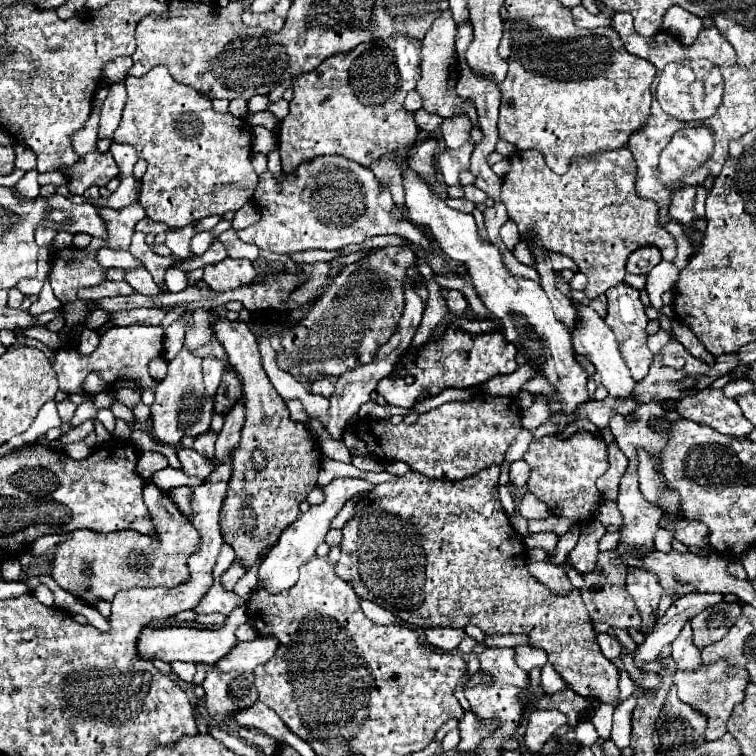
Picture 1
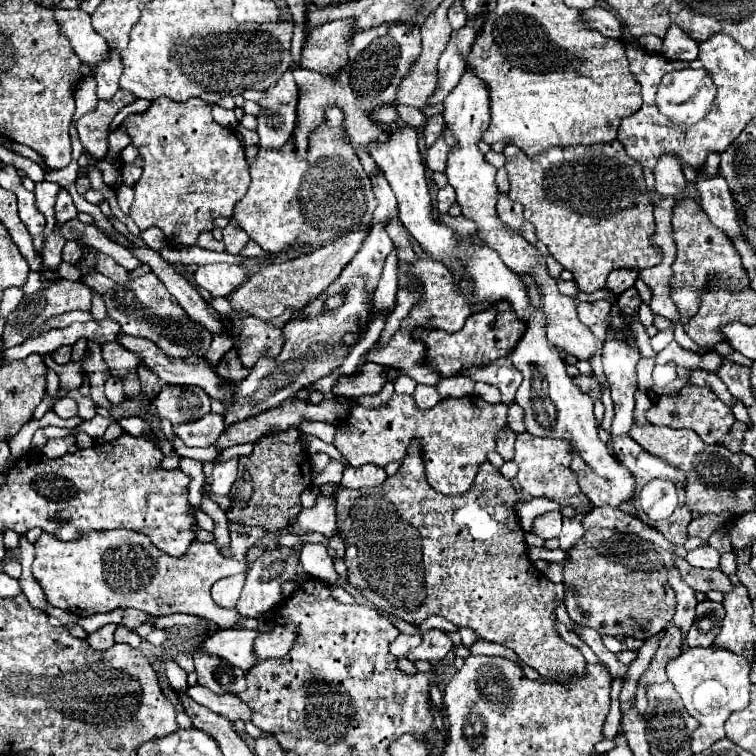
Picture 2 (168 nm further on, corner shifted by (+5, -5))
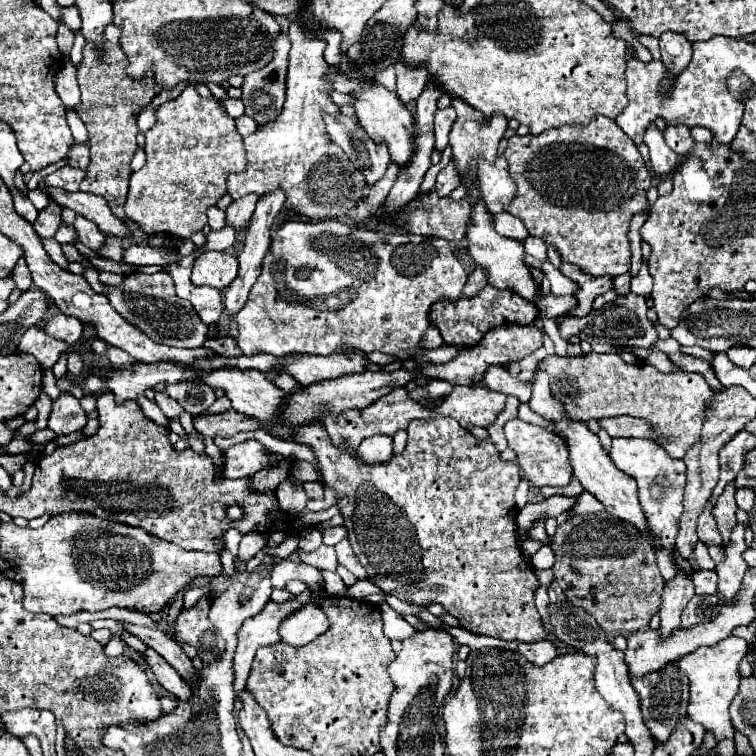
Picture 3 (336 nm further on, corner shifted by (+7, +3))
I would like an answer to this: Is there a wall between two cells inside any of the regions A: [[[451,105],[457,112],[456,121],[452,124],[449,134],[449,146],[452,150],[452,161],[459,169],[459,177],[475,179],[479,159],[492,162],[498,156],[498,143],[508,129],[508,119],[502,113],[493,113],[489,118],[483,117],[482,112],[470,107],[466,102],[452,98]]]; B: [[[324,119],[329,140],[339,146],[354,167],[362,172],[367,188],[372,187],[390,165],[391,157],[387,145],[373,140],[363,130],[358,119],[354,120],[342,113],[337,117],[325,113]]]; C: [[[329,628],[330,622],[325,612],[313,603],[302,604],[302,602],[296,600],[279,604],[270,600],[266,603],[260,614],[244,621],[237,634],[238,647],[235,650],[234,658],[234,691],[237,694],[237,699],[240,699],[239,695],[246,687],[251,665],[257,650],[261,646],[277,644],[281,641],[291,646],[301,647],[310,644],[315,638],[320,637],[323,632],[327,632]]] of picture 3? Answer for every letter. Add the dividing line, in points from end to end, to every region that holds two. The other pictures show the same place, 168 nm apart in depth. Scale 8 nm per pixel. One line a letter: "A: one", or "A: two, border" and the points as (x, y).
A: one
B: one
C: two, border (305, 605), (298, 611), (291, 613), (281, 622), (278, 629), (281, 640)

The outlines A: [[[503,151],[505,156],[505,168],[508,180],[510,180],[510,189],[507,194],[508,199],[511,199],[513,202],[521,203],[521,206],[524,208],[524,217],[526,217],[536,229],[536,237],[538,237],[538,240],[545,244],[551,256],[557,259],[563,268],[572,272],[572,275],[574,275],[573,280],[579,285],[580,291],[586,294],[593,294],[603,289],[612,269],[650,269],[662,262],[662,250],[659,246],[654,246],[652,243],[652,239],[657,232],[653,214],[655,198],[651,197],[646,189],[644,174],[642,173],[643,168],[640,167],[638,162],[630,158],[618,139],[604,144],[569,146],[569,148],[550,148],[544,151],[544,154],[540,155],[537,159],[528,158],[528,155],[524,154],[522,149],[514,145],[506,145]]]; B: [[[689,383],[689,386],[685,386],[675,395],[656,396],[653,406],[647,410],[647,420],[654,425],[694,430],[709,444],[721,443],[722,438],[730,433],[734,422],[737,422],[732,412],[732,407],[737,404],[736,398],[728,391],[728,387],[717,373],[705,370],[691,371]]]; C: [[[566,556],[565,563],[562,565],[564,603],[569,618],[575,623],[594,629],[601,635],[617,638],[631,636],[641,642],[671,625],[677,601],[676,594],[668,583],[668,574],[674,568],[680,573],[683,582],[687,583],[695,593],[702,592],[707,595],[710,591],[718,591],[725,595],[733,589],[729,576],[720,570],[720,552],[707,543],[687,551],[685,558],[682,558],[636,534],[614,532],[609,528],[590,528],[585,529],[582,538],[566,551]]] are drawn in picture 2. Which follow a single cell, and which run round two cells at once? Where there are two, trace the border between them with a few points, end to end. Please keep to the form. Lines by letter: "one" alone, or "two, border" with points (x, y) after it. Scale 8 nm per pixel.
A: one
B: two, border (690, 384), (708, 388), (731, 409)
C: two, border (684, 558), (695, 566), (719, 567)

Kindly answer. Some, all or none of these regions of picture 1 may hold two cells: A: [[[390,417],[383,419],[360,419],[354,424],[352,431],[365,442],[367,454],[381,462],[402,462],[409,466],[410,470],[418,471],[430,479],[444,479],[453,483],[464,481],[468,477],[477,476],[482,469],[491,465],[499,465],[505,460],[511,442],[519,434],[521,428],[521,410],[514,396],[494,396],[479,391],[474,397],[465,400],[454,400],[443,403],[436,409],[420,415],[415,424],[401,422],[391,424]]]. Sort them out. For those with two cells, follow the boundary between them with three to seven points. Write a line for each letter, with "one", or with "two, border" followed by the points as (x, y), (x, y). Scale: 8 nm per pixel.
A: one

